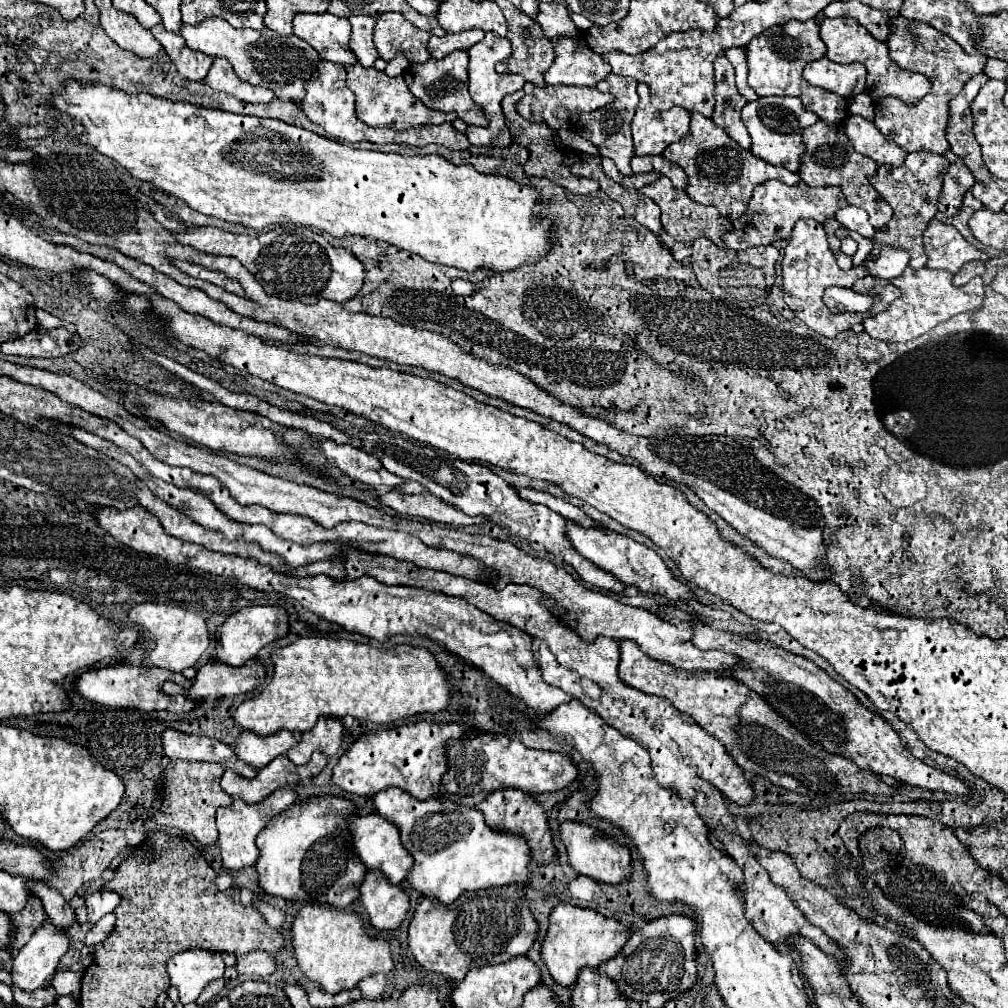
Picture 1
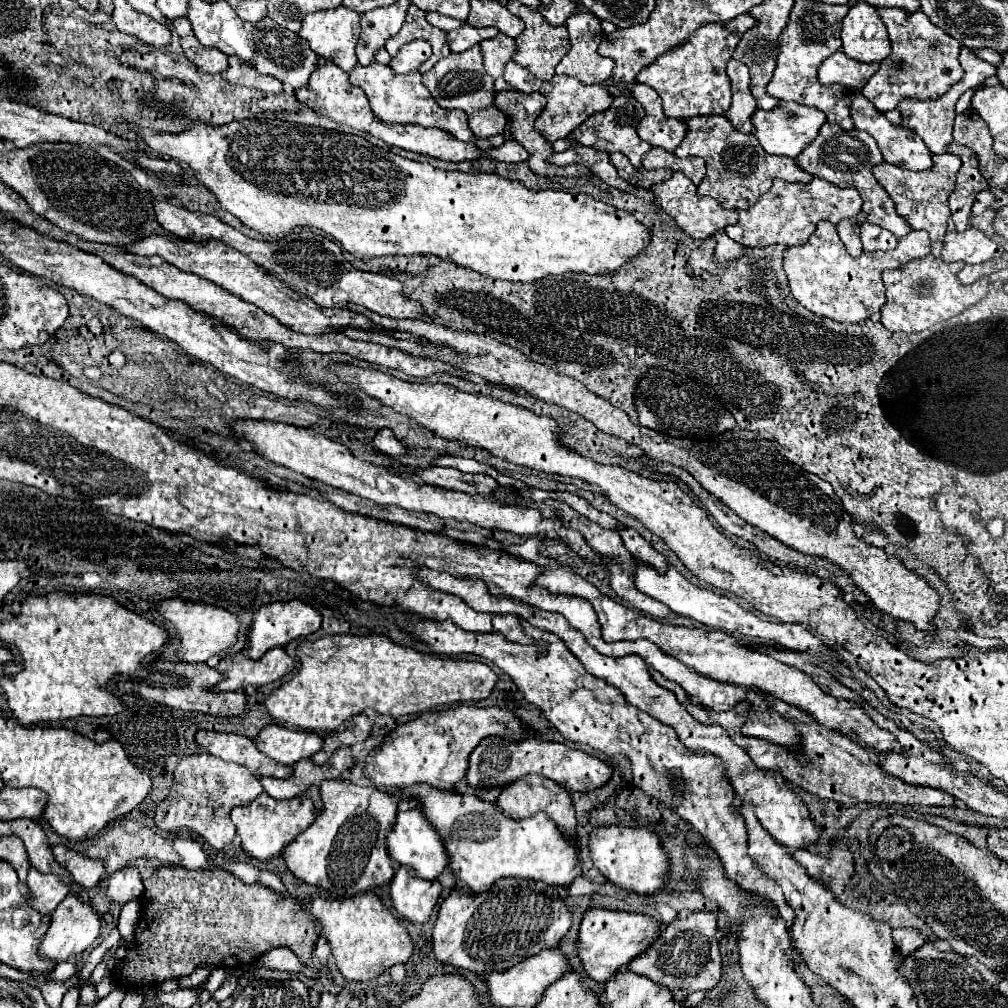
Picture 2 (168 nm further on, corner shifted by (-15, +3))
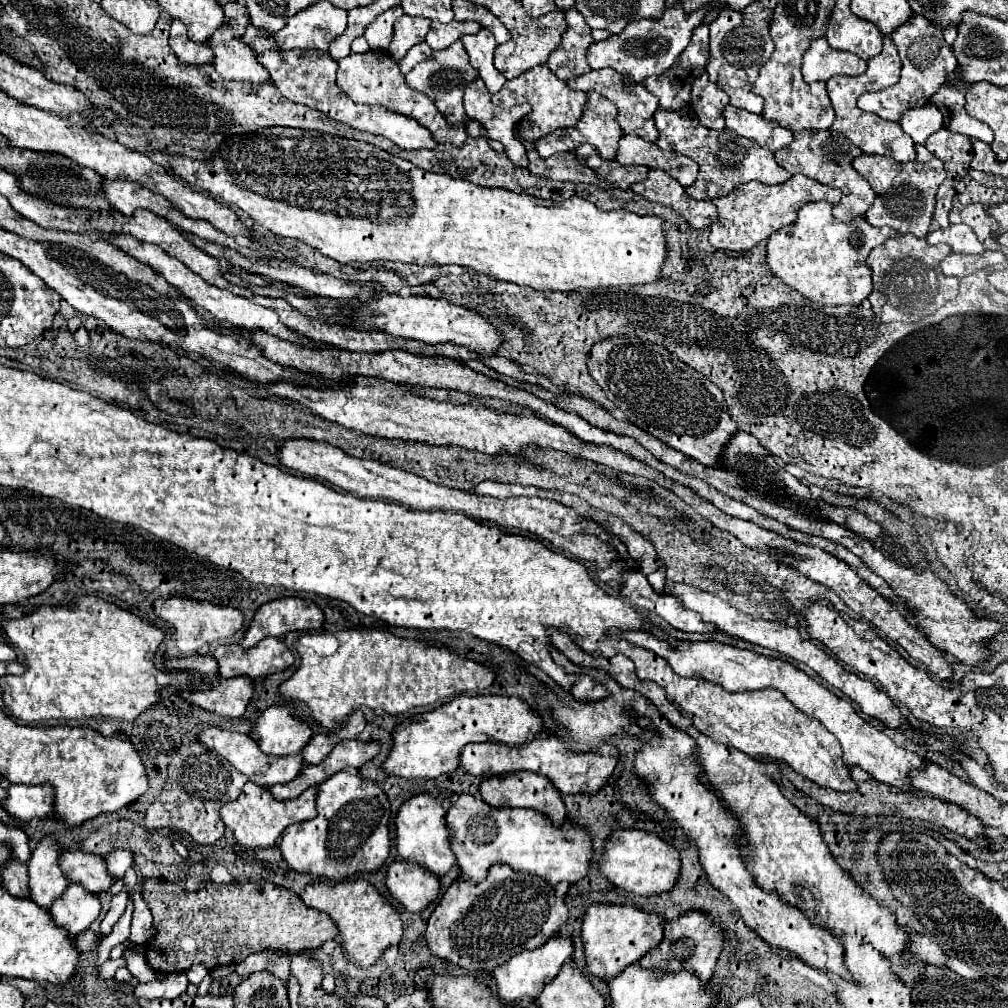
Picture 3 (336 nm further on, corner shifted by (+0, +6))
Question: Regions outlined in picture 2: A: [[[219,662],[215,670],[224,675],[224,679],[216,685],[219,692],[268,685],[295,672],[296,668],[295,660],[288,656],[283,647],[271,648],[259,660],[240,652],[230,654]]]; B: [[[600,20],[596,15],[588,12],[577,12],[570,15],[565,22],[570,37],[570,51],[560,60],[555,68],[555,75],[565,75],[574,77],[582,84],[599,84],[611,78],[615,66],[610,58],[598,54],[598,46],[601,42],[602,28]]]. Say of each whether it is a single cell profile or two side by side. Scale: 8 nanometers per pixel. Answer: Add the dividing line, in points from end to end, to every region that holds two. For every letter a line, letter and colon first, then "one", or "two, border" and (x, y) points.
A: one
B: one

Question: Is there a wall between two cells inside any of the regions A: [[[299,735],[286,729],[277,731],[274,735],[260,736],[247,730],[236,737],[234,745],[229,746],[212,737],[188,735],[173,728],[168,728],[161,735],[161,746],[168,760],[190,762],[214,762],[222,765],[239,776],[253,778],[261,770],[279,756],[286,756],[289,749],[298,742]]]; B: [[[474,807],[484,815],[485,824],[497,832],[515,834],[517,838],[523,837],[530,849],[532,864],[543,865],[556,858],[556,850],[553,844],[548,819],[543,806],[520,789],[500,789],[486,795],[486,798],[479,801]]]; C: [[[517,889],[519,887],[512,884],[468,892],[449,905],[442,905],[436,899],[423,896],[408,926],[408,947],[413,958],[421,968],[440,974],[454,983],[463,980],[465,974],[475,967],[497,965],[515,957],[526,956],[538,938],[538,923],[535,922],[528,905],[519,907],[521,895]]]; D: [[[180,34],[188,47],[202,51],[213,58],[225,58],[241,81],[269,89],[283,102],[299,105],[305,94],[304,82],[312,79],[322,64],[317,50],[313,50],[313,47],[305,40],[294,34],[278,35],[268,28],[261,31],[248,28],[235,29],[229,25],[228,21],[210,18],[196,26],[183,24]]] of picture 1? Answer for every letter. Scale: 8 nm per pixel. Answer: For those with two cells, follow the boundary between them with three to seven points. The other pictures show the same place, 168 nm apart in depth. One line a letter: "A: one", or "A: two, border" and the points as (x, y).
A: two, border (232, 746), (232, 751), (238, 759), (257, 770)
B: one
C: one
D: one

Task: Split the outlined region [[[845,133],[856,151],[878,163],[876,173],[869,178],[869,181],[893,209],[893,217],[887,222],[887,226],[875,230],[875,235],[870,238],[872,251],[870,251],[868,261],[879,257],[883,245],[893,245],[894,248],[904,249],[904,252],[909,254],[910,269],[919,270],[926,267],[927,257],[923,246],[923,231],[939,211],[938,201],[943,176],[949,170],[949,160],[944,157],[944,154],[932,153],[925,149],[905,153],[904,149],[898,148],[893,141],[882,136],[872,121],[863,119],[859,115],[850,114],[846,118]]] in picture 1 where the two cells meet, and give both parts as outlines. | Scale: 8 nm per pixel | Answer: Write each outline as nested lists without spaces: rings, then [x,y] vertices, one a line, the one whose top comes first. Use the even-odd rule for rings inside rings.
[[[850,114],[846,118],[845,133],[856,151],[878,164],[898,166],[905,162],[908,153],[882,136],[877,126],[868,119]]]
[[[925,149],[907,154],[902,165],[878,164],[875,175],[869,178],[869,181],[877,193],[887,201],[887,204],[891,205],[893,217],[887,222],[887,226],[875,230],[875,235],[870,238],[872,251],[870,251],[868,261],[879,257],[883,245],[893,245],[894,248],[904,249],[904,252],[909,254],[910,269],[919,270],[926,267],[927,257],[923,246],[923,231],[939,211],[938,201],[943,176],[949,170],[949,166],[949,160],[944,157],[944,154],[932,153]]]

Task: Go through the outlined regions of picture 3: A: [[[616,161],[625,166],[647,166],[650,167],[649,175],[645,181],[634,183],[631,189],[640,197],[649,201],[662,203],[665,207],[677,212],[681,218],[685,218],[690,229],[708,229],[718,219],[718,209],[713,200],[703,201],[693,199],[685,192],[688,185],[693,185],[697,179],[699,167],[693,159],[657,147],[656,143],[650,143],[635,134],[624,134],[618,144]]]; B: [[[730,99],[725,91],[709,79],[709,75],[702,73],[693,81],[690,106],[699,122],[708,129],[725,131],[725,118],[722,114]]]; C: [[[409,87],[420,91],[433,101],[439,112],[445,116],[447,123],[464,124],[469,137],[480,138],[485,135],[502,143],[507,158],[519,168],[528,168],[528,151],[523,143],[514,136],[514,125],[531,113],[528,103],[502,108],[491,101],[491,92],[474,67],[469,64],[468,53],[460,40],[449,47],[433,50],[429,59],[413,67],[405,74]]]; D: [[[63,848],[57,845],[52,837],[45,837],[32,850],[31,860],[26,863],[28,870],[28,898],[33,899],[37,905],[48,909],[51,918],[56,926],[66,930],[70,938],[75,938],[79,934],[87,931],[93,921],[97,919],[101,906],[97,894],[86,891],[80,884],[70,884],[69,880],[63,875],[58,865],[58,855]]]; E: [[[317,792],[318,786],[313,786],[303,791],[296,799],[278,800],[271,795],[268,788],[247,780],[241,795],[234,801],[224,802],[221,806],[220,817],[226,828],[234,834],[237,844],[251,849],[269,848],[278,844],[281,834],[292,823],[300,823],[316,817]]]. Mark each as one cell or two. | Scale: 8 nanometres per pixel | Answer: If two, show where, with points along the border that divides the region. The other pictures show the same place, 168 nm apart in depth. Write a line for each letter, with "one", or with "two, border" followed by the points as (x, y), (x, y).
A: two, border (650, 169), (662, 169), (684, 188)
B: one
C: two, border (478, 78), (464, 89), (463, 107), (470, 118), (476, 119), (484, 127), (485, 134)
D: two, border (70, 884), (59, 896), (48, 908)
E: one

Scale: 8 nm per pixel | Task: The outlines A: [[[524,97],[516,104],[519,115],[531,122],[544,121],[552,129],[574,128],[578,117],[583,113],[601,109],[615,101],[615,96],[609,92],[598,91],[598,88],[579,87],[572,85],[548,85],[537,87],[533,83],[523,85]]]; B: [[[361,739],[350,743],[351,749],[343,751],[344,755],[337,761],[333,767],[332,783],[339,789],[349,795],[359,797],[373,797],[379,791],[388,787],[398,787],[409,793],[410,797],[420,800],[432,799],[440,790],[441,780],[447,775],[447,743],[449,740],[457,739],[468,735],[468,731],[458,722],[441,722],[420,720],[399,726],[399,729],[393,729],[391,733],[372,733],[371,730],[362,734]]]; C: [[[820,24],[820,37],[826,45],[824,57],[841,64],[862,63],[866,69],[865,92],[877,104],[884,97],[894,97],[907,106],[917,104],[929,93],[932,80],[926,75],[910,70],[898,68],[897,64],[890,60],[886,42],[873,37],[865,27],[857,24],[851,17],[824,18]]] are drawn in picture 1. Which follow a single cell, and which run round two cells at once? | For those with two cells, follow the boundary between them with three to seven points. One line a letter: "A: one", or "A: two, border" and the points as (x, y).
A: one
B: one
C: one

